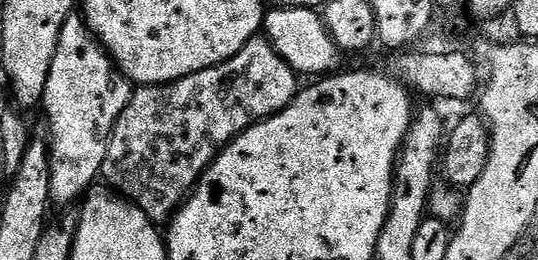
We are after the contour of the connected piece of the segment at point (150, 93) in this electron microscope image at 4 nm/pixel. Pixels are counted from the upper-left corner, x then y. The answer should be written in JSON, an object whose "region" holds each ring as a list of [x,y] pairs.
{"region":[[[264,36],[252,38],[247,45],[240,50],[234,58],[229,58],[225,62],[219,63],[206,70],[195,72],[186,78],[180,78],[174,82],[165,82],[161,86],[137,86],[129,95],[129,103],[127,108],[123,108],[123,112],[119,116],[119,120],[115,124],[113,134],[109,137],[109,147],[107,148],[107,156],[101,165],[100,177],[105,178],[104,185],[108,189],[118,193],[122,198],[134,204],[142,210],[155,224],[165,224],[172,219],[173,215],[180,210],[186,198],[193,192],[193,187],[197,185],[197,181],[205,174],[205,170],[211,165],[217,157],[221,155],[221,151],[234,142],[244,130],[251,128],[257,122],[262,122],[265,118],[270,118],[278,114],[283,108],[287,108],[293,102],[299,93],[299,75],[296,70],[290,68],[279,55],[273,51],[273,45],[269,39]]]}

